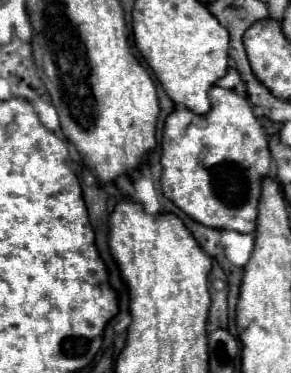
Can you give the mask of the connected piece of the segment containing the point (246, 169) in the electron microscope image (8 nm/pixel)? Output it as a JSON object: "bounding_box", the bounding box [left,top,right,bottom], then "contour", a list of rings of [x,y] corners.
{"bounding_box":[160,85,272,233],"contour":[[[214,85],[210,105],[212,109],[206,115],[196,115],[184,107],[168,115],[160,157],[162,193],[190,219],[206,227],[254,233],[260,179],[270,175],[272,167],[268,137],[246,97]]]}

